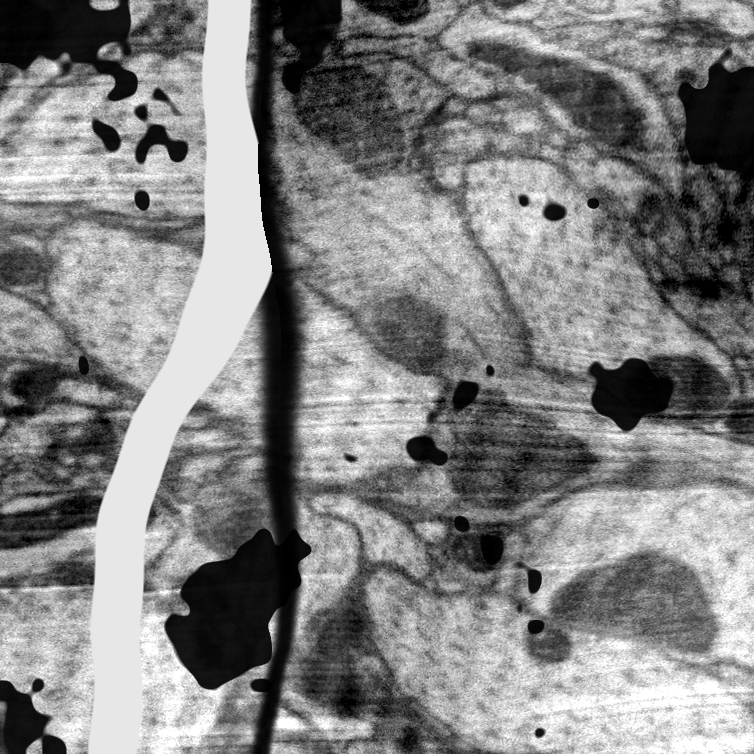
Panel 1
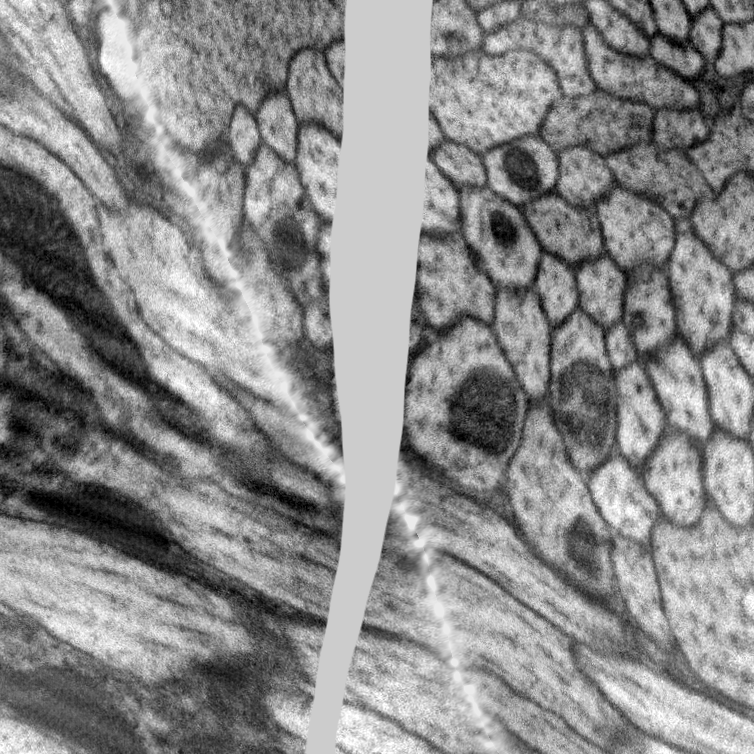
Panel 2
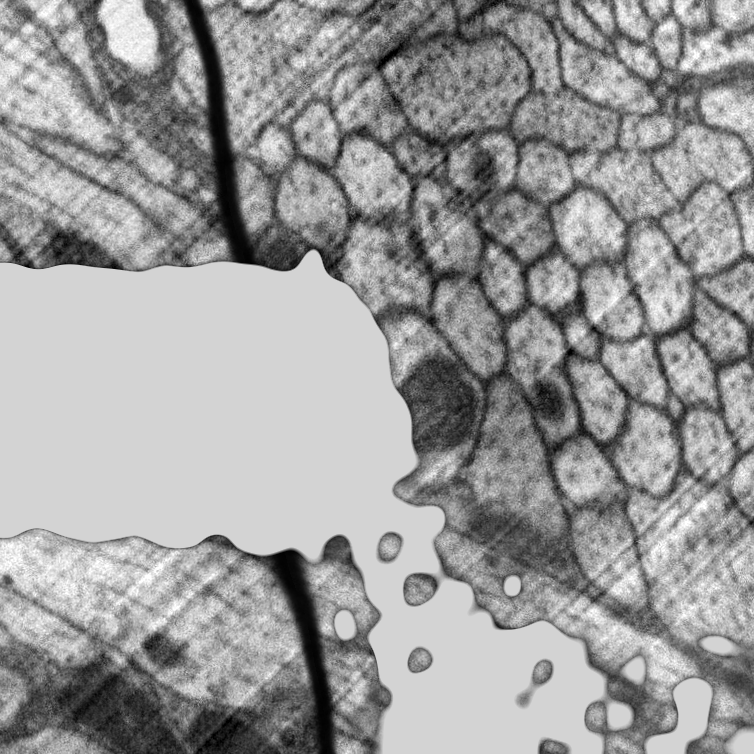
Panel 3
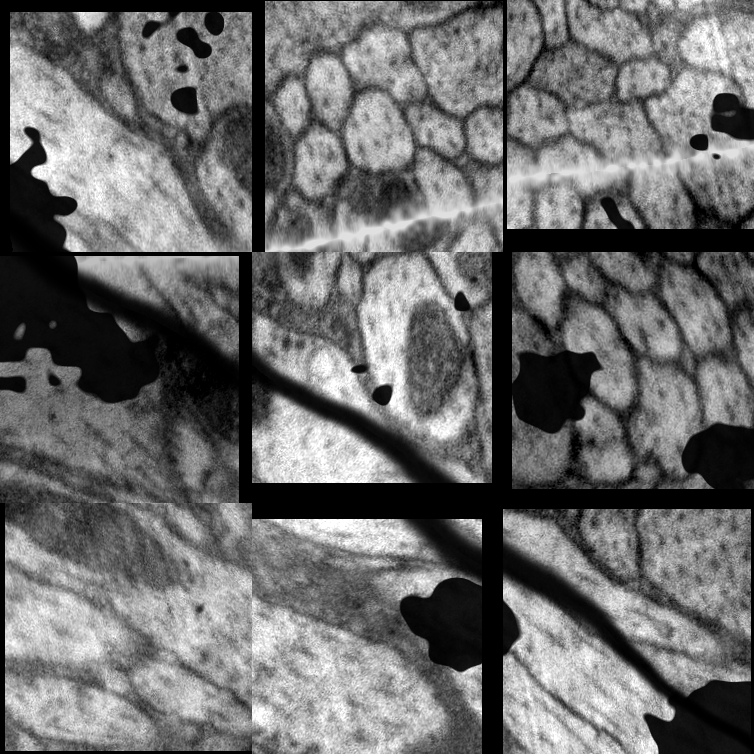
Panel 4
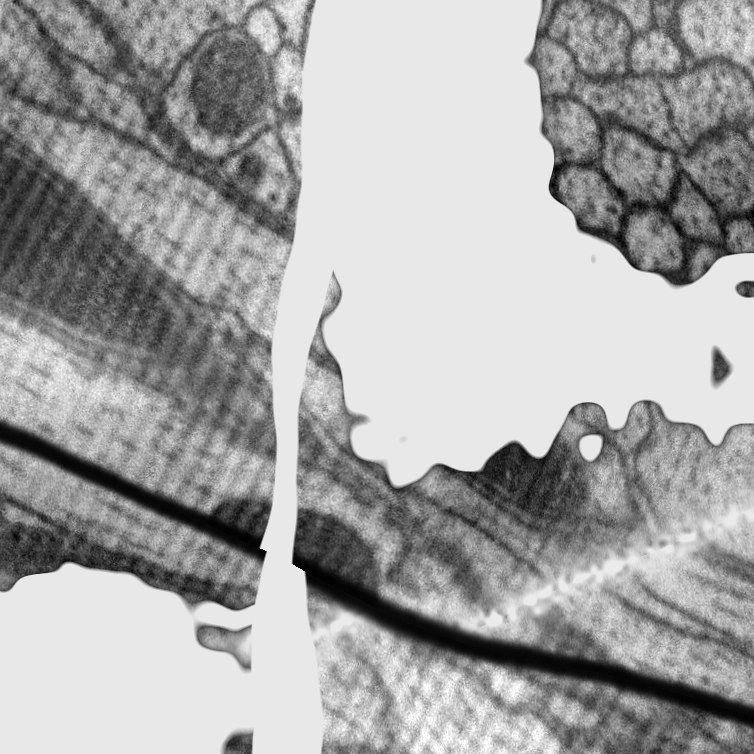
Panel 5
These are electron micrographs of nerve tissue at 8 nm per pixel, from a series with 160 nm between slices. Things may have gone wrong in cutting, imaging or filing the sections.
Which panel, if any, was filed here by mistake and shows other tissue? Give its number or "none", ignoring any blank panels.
1

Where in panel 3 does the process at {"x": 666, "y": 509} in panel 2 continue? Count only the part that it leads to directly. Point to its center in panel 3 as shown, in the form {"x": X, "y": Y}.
{"x": 648, "y": 456}

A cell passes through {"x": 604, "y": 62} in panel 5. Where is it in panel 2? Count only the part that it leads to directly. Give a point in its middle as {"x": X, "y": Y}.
{"x": 610, "y": 126}

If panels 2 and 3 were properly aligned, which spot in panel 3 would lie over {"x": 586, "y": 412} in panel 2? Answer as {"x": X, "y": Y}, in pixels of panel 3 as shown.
{"x": 550, "y": 421}

